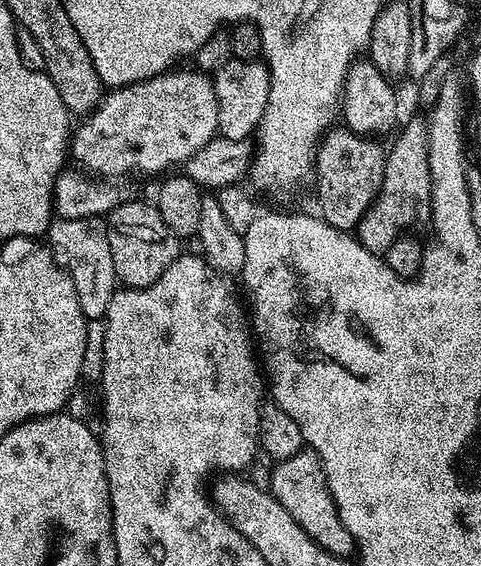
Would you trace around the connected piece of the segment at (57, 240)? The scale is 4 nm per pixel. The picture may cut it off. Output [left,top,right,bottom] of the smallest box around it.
[45,217,117,322]

